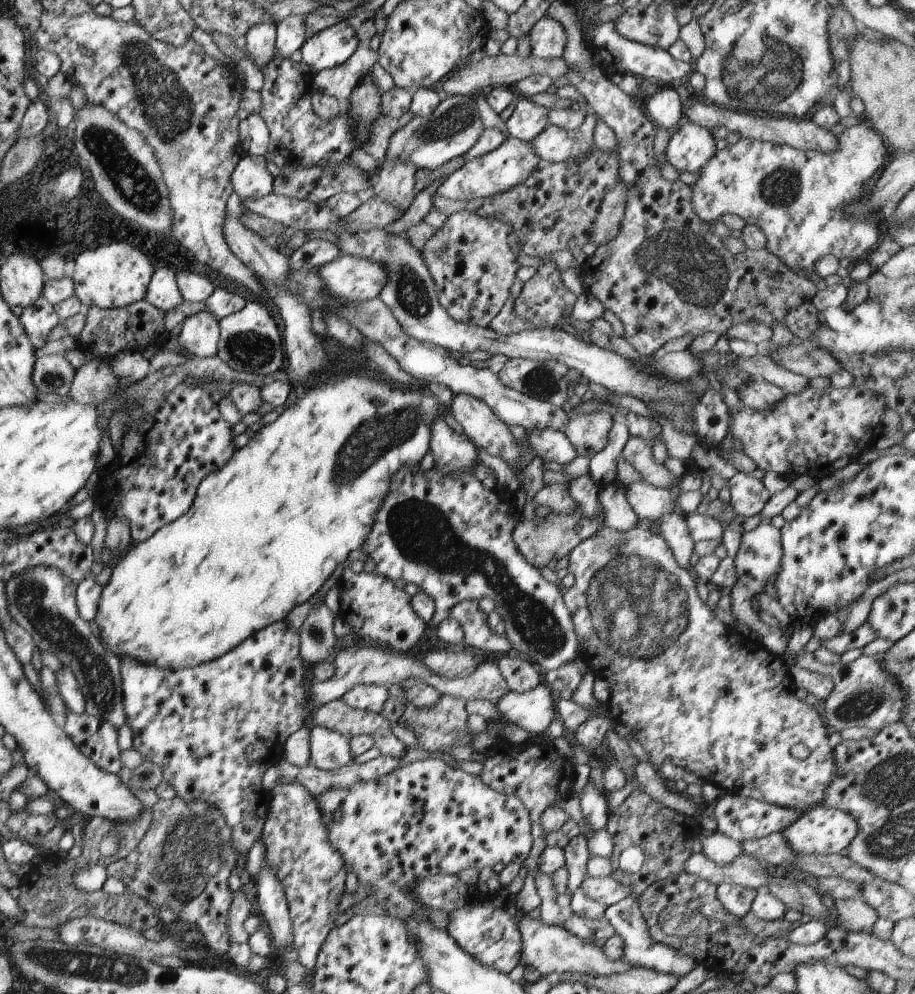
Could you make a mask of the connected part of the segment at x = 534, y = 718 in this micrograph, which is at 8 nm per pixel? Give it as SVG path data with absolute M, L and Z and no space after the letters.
M539 684L532 690L517 693L508 691L496 704L497 711L504 723L512 723L519 728L523 728L529 732L533 737L531 742L544 742L545 738L538 737L548 727L550 722L556 717L555 714L555 695L549 692L545 686Z

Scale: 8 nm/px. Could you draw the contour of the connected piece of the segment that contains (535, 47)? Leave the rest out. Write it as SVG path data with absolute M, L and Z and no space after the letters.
M543 16L529 32L531 56L540 60L557 59L562 56L565 36L561 26Z

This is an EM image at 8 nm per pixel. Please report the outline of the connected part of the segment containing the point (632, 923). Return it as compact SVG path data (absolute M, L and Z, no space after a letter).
M633 896L626 897L616 904L606 908L604 918L613 928L614 935L619 936L623 940L623 958L633 967L644 967L674 975L675 977L683 977L691 972L696 964L689 956L679 953L678 950L671 949L667 945L655 943L647 933L647 928L640 911L638 910L638 902Z

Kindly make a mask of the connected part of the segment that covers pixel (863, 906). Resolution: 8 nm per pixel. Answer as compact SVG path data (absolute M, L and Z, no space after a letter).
M860 898L833 900L835 913L841 928L846 931L870 932L876 921L876 913Z

